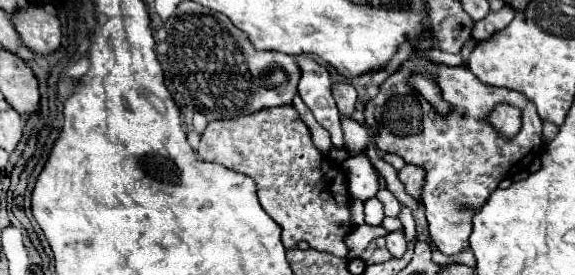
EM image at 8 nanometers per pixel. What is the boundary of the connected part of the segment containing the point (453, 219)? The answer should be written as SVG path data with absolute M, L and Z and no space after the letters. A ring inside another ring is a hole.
M428 28L422 30L418 40L408 40L414 46L414 54L380 86L378 96L366 104L364 114L366 126L376 126L378 130L374 138L378 150L398 154L406 164L416 164L426 170L422 200L428 214L428 234L442 254L454 256L468 248L472 230L470 208L480 208L504 178L524 172L542 152L542 120L534 104L530 104L522 92L482 84L466 66L446 66L430 60L426 52L434 50L434 40L428 40L432 36L426 34L430 34ZM414 72L434 72L434 80L438 80L438 88L442 90L442 100L448 100L452 106L448 116L438 116L438 112L430 108L430 102L410 88L410 76L414 76ZM498 104L522 108L522 128L510 140L502 140L488 122L490 112Z

